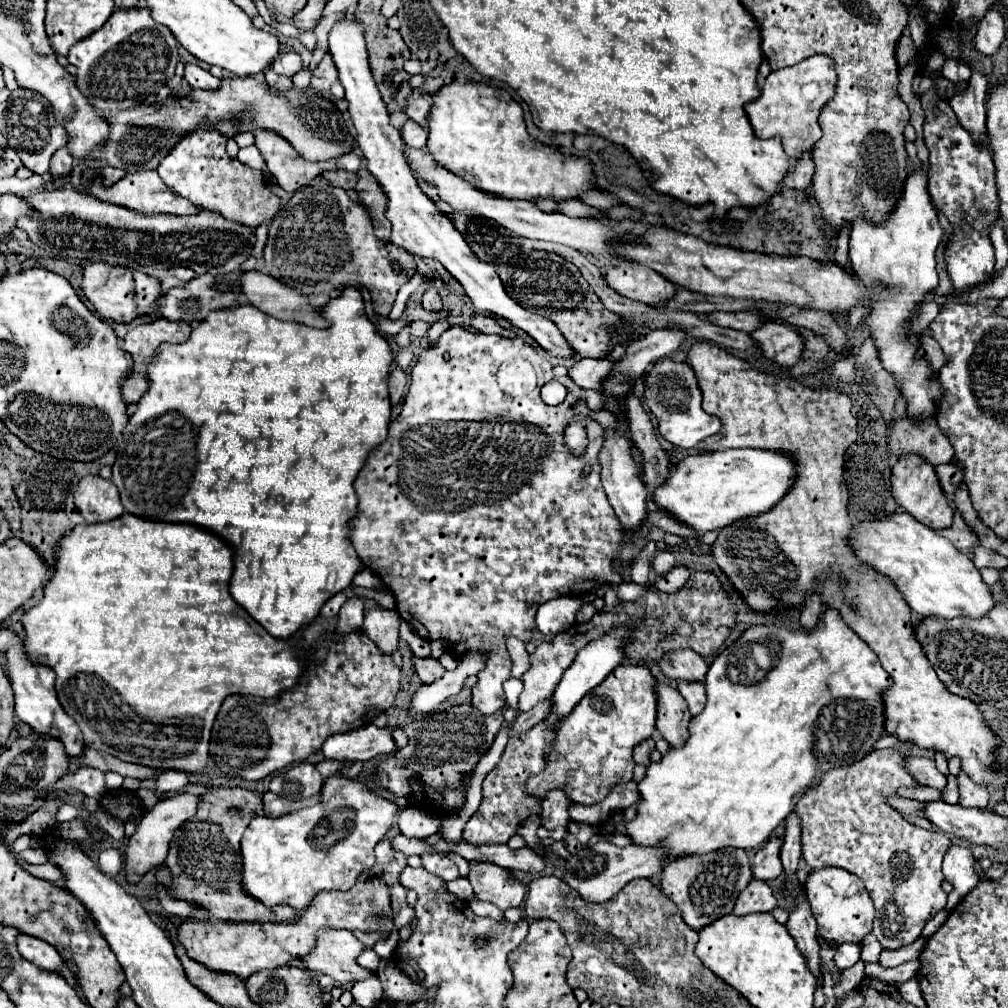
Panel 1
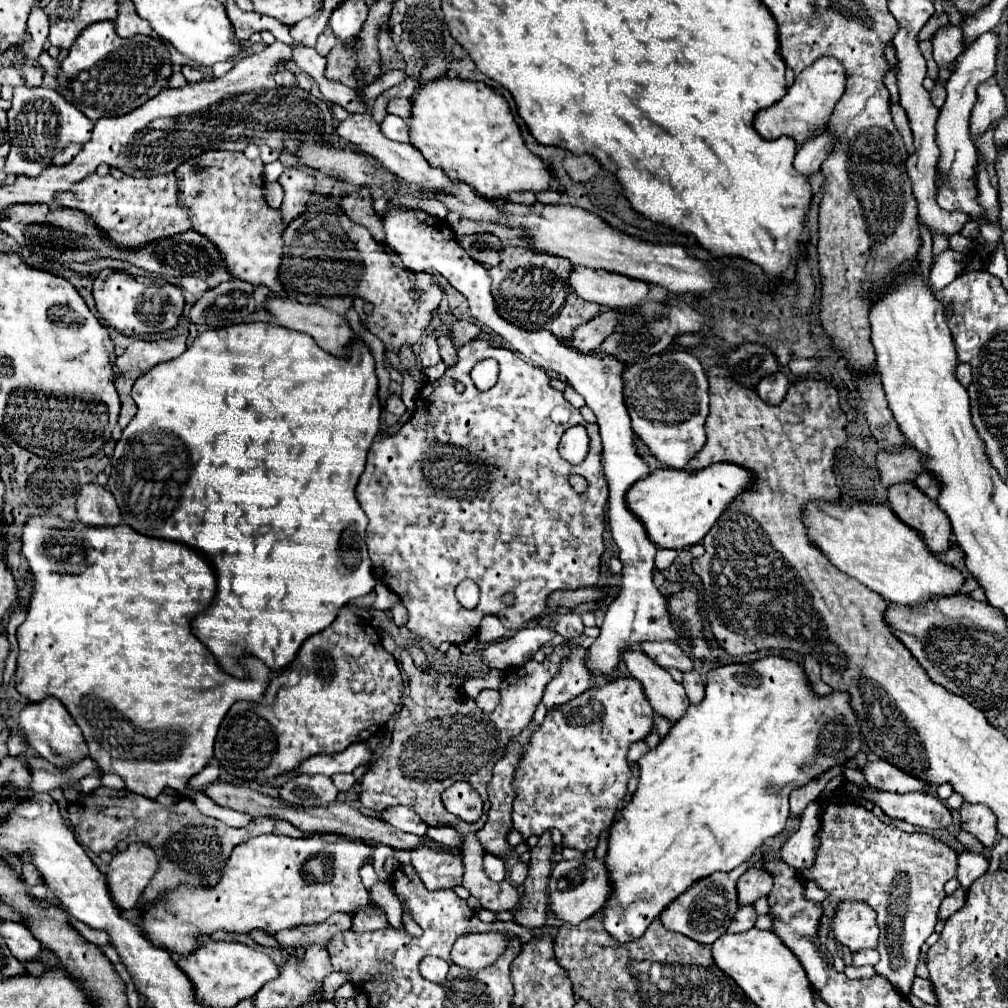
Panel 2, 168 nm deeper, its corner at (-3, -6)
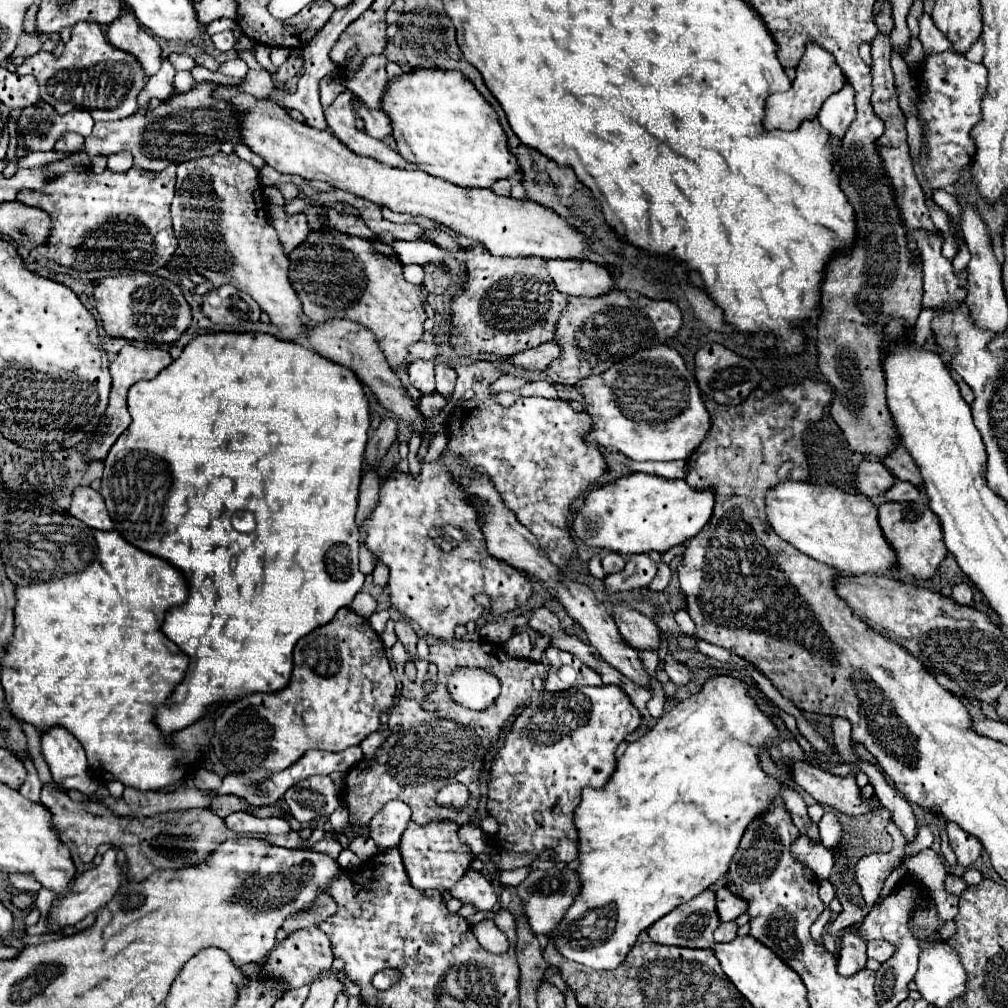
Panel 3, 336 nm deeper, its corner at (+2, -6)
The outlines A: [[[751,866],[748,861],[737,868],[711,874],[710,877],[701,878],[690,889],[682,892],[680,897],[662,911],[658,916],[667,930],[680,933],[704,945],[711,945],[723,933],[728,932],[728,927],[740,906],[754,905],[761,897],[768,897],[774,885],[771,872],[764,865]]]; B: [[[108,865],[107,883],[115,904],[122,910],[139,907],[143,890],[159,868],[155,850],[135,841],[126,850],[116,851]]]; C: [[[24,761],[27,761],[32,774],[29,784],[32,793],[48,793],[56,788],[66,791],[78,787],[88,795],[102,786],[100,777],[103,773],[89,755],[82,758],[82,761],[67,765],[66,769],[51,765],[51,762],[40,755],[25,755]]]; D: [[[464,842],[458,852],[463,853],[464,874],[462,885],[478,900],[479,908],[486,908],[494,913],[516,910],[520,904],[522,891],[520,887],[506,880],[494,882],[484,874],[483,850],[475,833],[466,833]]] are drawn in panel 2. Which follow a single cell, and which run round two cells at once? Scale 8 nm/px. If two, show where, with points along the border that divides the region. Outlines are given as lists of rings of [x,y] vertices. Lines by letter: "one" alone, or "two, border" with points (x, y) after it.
A: two, border (750, 867), (735, 883), (737, 901), (740, 905)
B: one
C: two, border (99, 777), (96, 774), (88, 774), (79, 781), (79, 787)
D: one

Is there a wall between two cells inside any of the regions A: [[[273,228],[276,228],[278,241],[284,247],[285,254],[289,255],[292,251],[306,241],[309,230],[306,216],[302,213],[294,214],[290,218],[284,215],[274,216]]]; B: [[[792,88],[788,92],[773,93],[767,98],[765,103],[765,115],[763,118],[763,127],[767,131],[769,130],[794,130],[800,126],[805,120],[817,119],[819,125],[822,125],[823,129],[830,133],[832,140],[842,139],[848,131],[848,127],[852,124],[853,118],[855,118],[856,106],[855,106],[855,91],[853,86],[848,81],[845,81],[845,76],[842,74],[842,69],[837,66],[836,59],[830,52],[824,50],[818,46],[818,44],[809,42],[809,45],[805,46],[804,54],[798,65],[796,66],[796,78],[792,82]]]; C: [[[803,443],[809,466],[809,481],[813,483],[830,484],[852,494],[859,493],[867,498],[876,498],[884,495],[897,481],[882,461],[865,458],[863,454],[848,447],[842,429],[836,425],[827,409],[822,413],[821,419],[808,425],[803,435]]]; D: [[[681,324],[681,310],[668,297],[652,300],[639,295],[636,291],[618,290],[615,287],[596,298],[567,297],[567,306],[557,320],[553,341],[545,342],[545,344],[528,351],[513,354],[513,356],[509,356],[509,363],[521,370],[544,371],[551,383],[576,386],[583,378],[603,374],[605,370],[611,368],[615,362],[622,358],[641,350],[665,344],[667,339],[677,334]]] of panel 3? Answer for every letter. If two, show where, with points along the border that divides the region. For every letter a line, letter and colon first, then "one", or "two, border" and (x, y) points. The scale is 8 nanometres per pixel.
A: one
B: two, border (844, 80), (842, 87), (823, 103), (817, 113), (817, 118)
C: two, border (865, 459), (856, 467), (854, 472), (854, 483), (857, 492)
D: two, border (552, 341), (559, 347), (559, 353), (542, 370)

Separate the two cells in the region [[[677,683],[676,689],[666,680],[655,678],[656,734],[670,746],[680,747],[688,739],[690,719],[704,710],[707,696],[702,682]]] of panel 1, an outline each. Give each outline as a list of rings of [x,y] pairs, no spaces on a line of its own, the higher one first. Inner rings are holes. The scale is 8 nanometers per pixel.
[[[655,678],[656,734],[670,746],[680,747],[688,739],[690,715],[686,699],[669,682]]]
[[[680,681],[677,683],[677,690],[686,699],[690,715],[697,716],[700,711],[704,710],[704,705],[706,705],[705,684],[697,681]]]

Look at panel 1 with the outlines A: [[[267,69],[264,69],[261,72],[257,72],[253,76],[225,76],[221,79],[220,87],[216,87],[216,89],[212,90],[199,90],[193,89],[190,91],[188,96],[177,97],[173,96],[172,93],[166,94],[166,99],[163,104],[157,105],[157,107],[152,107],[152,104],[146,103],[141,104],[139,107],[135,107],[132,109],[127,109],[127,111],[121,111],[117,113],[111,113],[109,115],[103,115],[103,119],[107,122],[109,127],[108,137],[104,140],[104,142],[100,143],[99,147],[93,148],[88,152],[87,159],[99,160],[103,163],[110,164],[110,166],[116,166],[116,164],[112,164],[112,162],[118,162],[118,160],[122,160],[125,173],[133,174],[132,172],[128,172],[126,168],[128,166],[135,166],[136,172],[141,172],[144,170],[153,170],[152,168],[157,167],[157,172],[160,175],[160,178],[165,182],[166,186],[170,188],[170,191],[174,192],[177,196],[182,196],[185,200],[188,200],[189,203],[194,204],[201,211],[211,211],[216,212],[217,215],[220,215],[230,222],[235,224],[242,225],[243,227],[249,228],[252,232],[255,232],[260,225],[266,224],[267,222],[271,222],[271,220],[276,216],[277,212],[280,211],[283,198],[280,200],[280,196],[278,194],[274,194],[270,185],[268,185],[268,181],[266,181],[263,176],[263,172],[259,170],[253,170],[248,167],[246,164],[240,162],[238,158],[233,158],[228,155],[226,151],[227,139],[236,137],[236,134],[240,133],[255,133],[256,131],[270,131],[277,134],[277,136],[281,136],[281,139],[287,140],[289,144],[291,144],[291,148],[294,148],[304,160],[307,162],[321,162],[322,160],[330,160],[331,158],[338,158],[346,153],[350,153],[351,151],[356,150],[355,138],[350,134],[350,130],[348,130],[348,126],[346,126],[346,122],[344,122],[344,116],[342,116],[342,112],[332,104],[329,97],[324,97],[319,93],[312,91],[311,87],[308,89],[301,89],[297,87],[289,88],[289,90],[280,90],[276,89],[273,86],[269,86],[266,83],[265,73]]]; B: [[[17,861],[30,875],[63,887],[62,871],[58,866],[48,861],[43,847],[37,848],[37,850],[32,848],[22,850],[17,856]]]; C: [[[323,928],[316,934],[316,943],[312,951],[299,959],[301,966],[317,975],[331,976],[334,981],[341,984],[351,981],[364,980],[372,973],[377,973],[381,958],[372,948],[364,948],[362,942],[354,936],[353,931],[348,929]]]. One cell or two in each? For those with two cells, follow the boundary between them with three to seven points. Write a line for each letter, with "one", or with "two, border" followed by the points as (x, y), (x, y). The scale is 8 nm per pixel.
A: two, border (226, 139), (215, 128), (205, 127), (191, 131), (163, 157), (159, 165)
B: two, border (17, 857), (21, 857), (33, 864), (47, 861)
C: two, border (365, 949), (355, 960), (371, 973)

